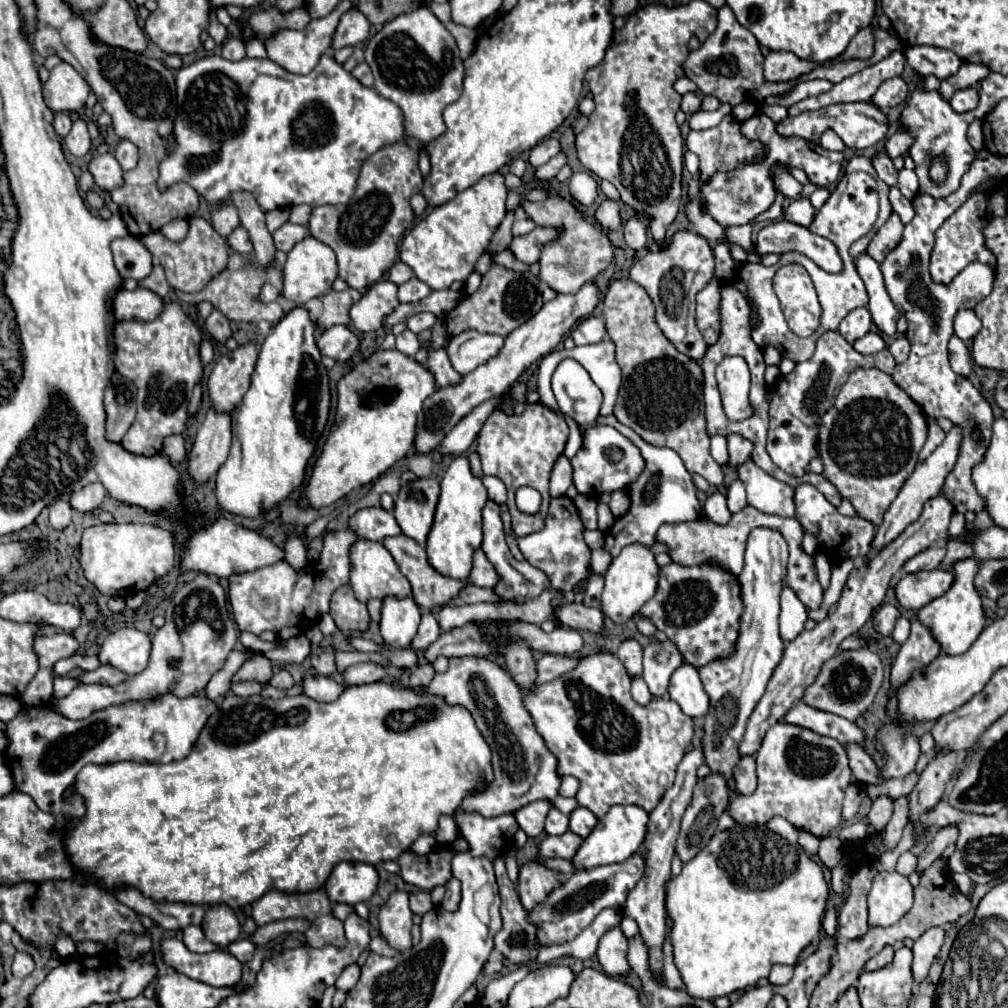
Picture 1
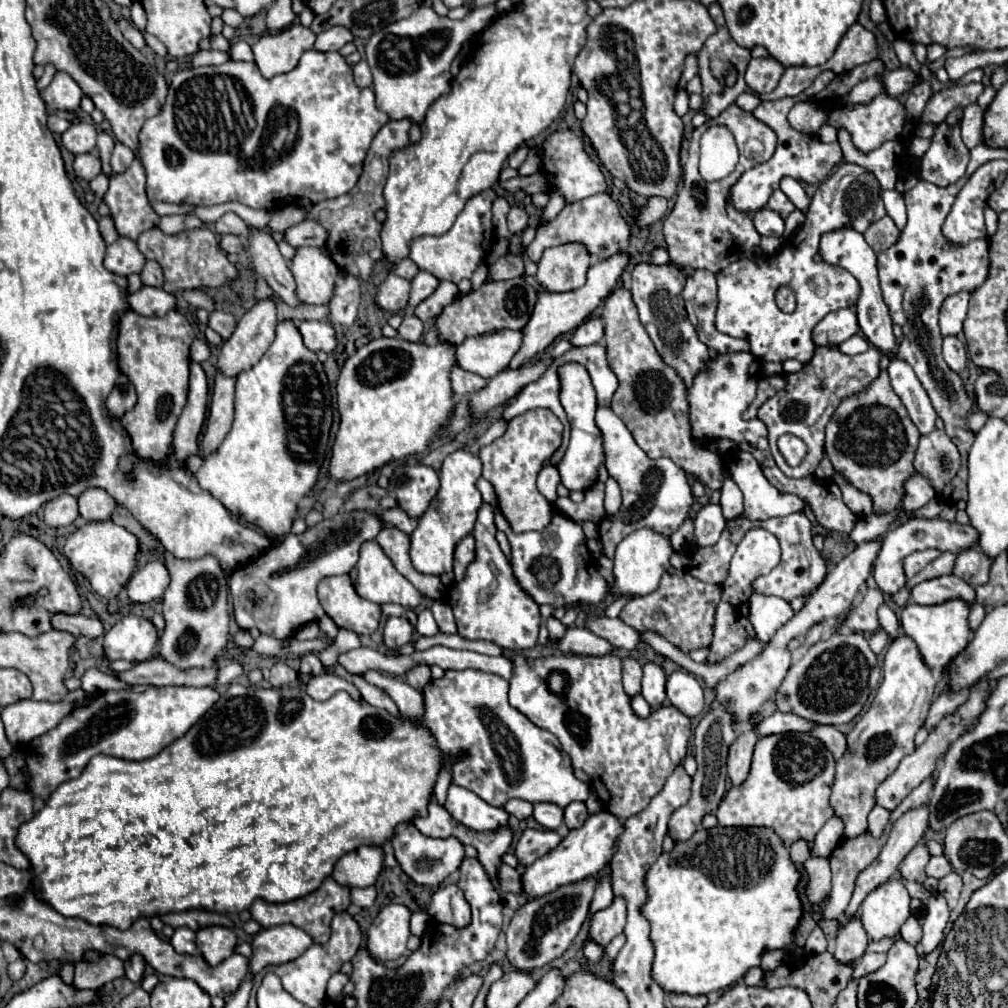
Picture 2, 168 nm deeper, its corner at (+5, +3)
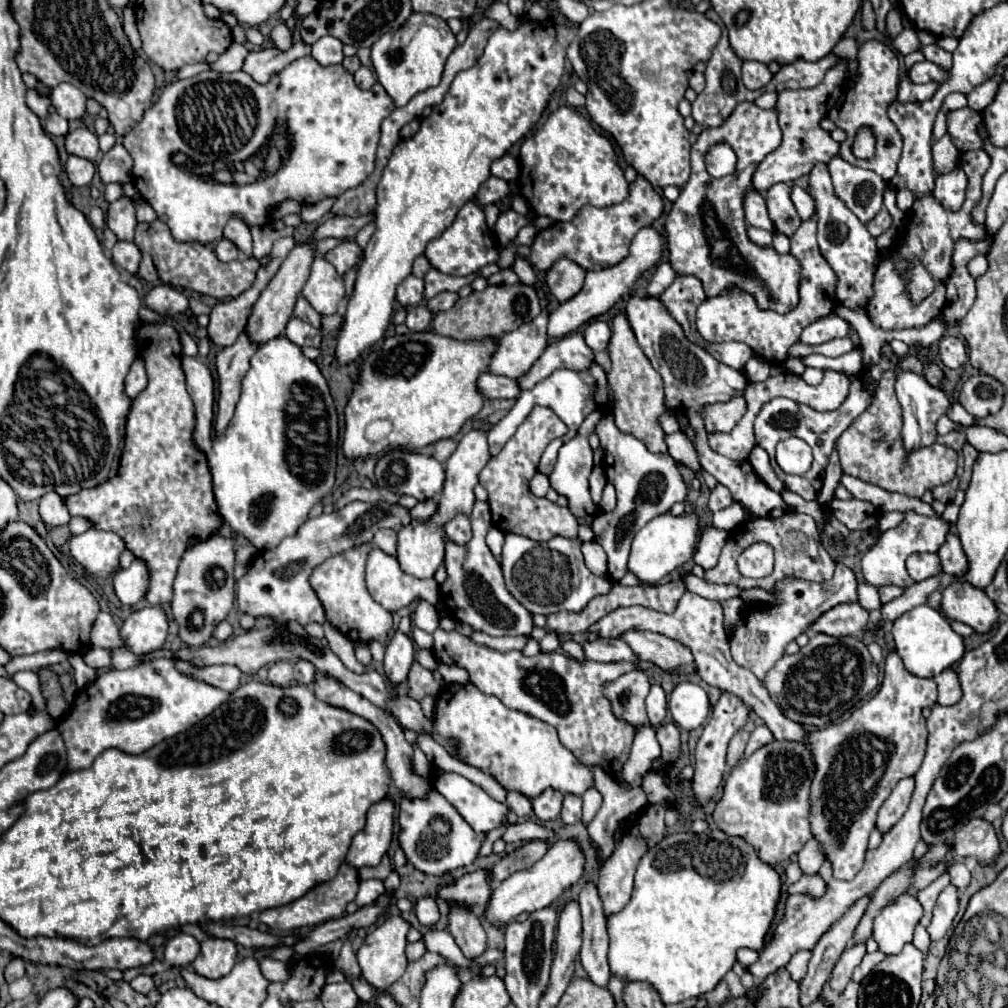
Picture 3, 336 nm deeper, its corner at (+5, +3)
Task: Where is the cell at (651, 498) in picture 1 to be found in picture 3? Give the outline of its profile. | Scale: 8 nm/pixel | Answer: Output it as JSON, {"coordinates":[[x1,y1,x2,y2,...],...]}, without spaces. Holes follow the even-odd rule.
{"coordinates":[[604,414,600,418,600,422,596,424,596,434,604,450,606,478,616,486,618,492,618,506,614,508,614,512,596,516,592,522,592,530,594,540,604,548,608,556,608,576,616,582,626,574,628,544,634,538,634,532,638,532,652,518,670,512,676,502,684,502,688,496,688,488,680,474,680,466,672,456,648,452,644,442,618,430,612,414]]}

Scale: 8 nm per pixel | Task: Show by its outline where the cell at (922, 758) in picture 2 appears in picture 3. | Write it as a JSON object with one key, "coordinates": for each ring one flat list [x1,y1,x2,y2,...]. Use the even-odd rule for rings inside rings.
{"coordinates":[[914,776,902,778,894,786,892,794,884,800,884,804,878,810,878,822,876,822,876,826,878,826,880,832,888,832,902,818,902,814,908,808,912,792,914,792]]}

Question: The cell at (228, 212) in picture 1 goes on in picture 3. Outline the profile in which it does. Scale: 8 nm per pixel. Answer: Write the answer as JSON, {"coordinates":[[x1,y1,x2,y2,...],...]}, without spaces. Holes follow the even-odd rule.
{"coordinates":[[230,218,226,228,224,228,224,238,232,240,244,254,252,254,252,236,250,230,244,222,240,222,238,218]]}

